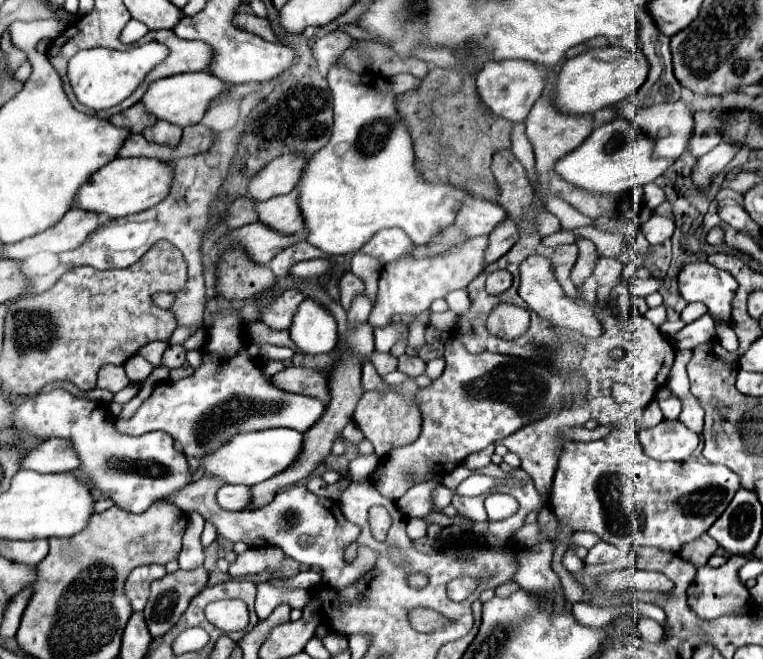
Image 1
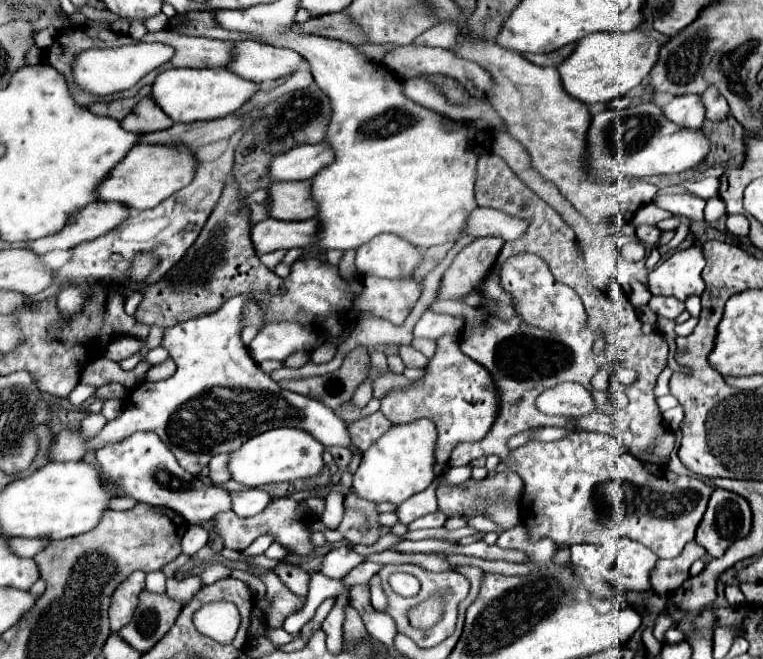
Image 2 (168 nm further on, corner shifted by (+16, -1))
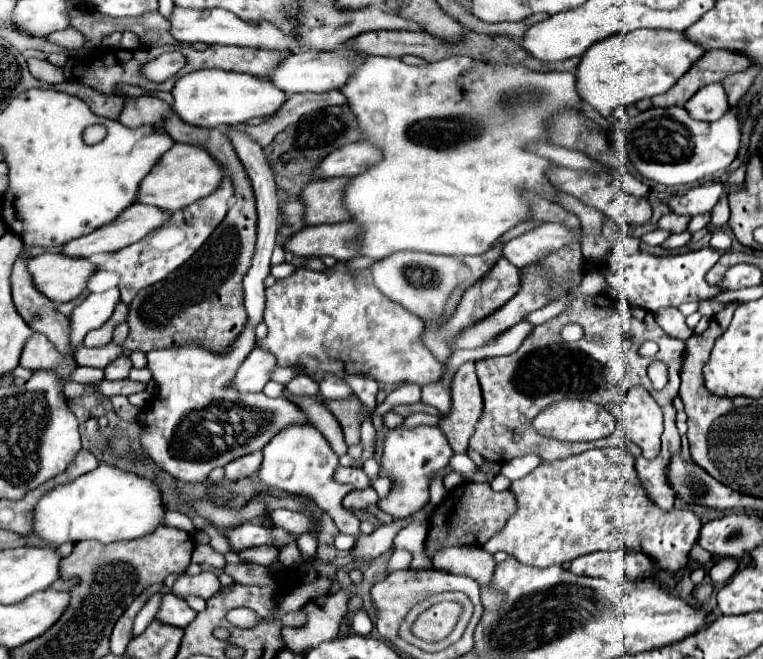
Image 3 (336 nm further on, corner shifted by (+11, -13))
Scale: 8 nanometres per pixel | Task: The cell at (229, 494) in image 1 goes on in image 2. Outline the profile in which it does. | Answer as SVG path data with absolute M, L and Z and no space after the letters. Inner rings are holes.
M240 489L230 491L230 495L232 495L232 511L238 517L252 517L260 513L270 501L268 493L262 489Z

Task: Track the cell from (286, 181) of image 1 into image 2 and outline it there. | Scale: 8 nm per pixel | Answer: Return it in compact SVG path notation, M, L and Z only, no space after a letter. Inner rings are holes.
M300 145L284 155L276 155L268 167L268 177L272 181L308 181L330 161L332 151L328 145Z

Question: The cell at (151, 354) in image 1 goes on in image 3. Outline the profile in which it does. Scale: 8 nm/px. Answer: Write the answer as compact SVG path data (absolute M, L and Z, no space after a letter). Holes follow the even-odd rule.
M119 355L113 363L109 363L103 371L105 371L105 379L109 381L119 381L119 379L125 379L131 371L131 359L127 355Z

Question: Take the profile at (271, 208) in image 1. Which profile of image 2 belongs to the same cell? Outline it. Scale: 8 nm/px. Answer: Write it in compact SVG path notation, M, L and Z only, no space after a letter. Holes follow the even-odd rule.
M294 181L294 183L274 183L270 187L268 197L268 217L276 217L280 221L306 221L316 215L316 205L310 199L310 181ZM304 209L304 217L302 217ZM290 213L290 215L288 215Z

